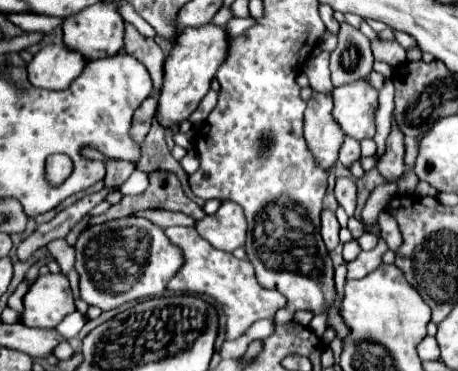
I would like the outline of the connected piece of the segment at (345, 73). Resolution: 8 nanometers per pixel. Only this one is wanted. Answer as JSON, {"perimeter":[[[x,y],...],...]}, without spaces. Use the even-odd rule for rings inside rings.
{"perimeter":[[[346,22],[340,26],[338,48],[330,54],[332,84],[344,86],[346,82],[356,82],[372,72],[374,56],[370,50],[370,40]]]}

